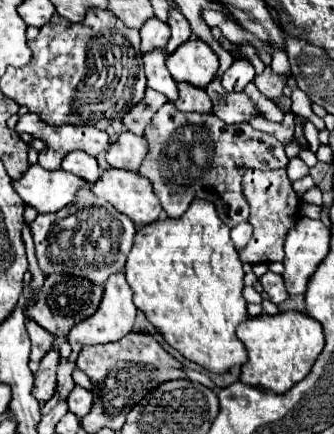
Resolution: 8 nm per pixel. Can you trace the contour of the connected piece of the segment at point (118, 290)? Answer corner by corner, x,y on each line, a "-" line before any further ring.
113,273
103,289
103,299
101,299
101,307
97,307
97,311
89,317
83,319
81,323
77,323
73,327
73,331
69,333
69,341
71,341
72,352
67,361
76,362
79,349
83,345
99,345
99,343
111,343
111,341
119,341
121,337
125,337
127,333
131,333
133,329
133,321
137,315
137,307
133,303
133,293
129,283
125,281
123,273

